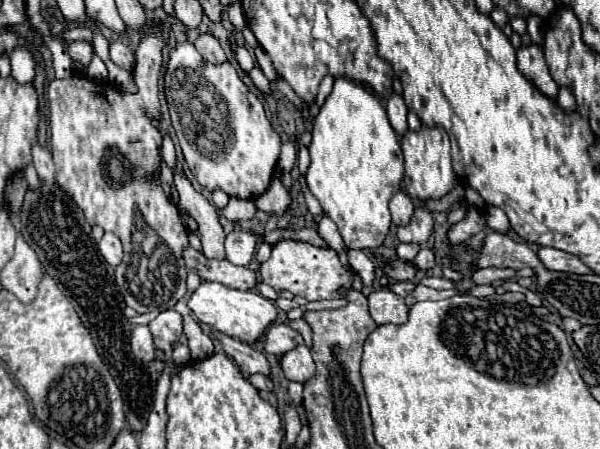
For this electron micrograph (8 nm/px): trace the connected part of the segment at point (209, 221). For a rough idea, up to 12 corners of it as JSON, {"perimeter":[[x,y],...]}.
{"perimeter":[[183,174],[177,208],[195,218],[207,258],[223,260],[217,208]]}

